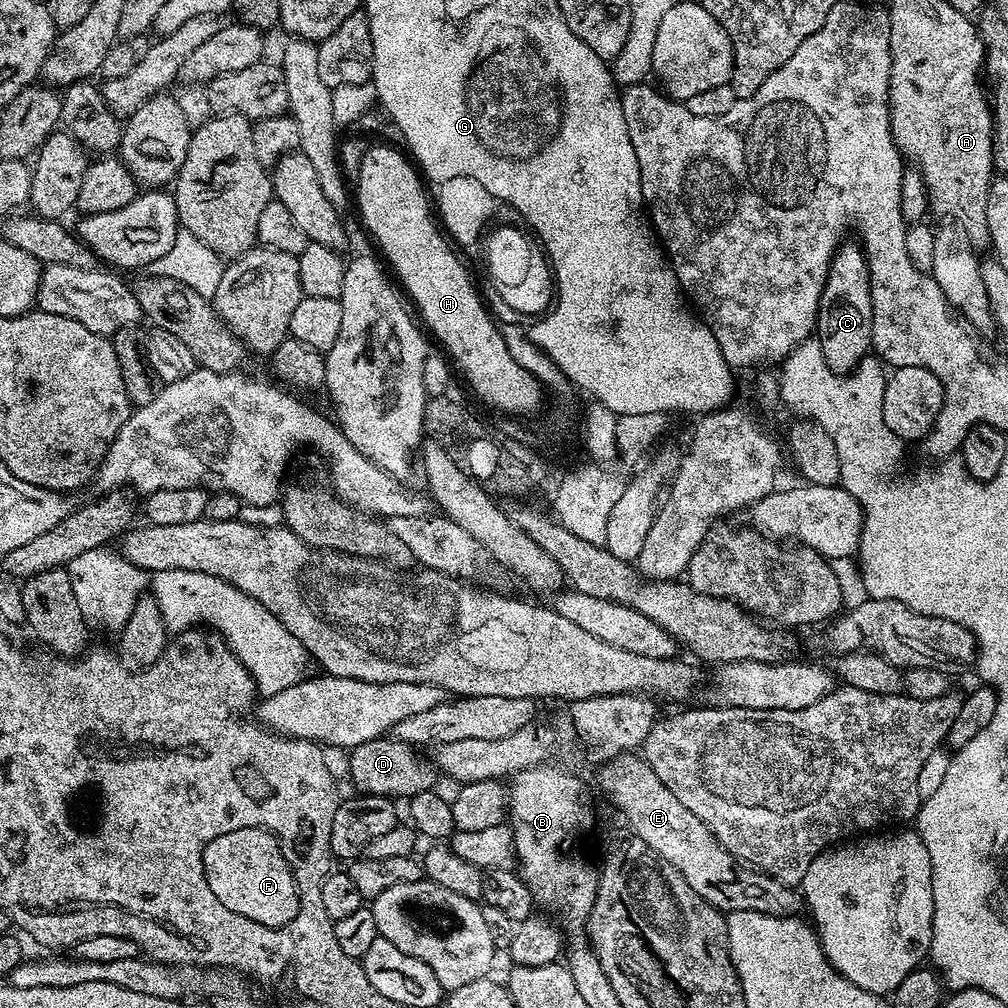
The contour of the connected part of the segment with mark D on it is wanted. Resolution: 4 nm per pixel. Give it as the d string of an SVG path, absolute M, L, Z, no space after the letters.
M381 738L362 742L347 753L348 776L357 793L366 796L386 796L407 798L414 794L432 791L432 783L438 775L431 759L419 760L417 749L411 744L403 744L395 738Z

